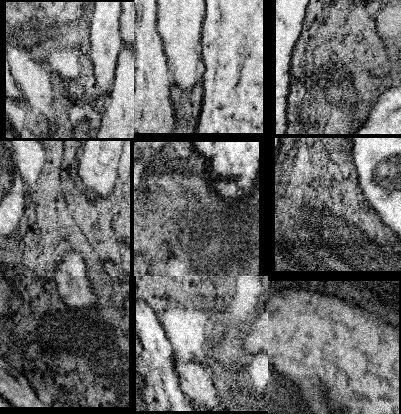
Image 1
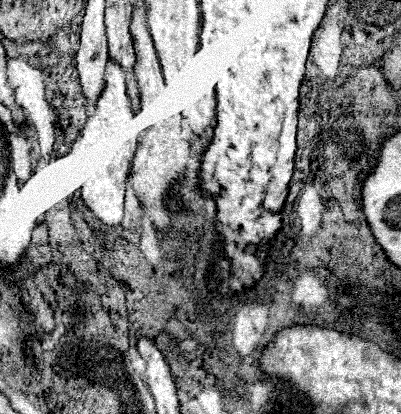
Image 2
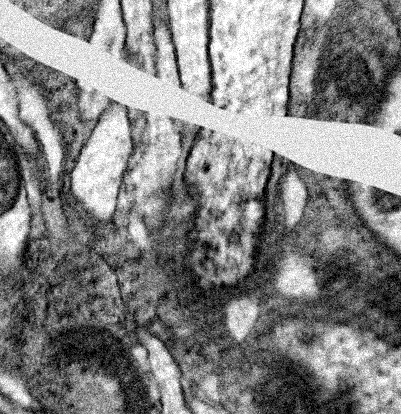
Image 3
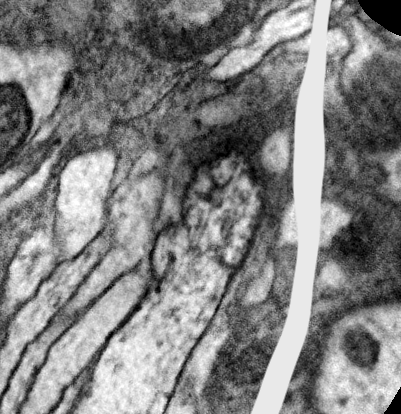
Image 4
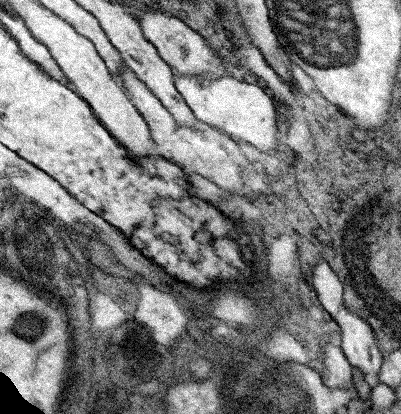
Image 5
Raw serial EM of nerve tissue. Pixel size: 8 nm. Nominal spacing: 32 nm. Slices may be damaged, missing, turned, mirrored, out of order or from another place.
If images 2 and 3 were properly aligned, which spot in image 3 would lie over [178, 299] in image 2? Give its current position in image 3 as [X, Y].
[167, 282]

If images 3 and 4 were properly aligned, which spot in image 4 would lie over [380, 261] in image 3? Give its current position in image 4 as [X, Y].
[383, 278]

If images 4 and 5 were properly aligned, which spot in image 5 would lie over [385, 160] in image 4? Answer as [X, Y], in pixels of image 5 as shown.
[212, 384]

